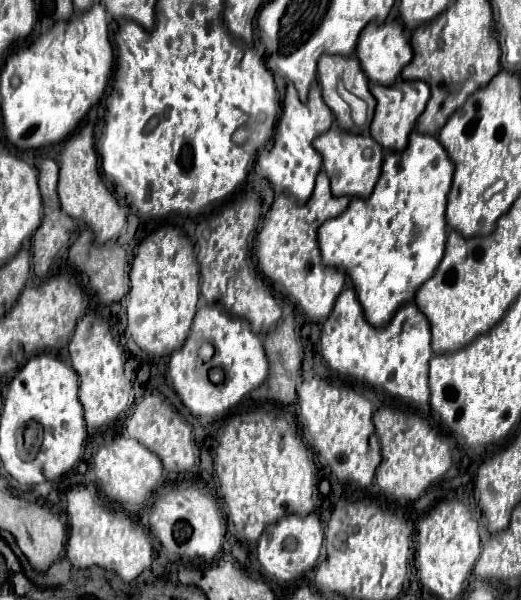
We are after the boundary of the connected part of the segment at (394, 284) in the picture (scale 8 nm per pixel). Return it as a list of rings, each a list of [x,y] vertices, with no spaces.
[[[414,130],[410,134],[408,146],[400,150],[400,154],[386,152],[382,174],[374,186],[374,192],[366,200],[358,196],[350,198],[348,208],[340,216],[330,218],[318,228],[322,264],[346,270],[364,308],[364,316],[372,326],[388,324],[396,310],[410,302],[416,290],[438,268],[446,244],[446,196],[452,184],[452,174],[454,164],[444,146],[434,136]]]

